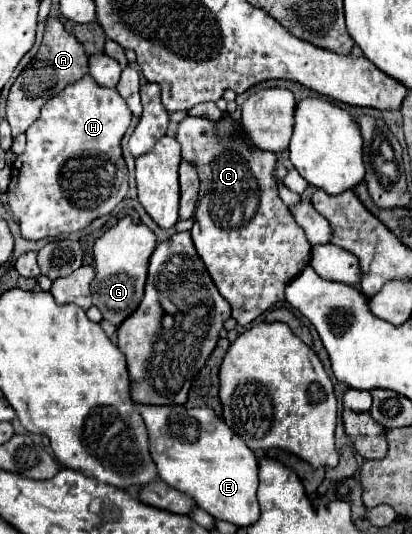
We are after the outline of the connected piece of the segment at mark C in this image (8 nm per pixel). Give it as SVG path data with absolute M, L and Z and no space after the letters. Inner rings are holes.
M187 115L179 125L177 141L181 143L183 159L195 165L201 177L199 201L193 213L195 225L191 229L193 245L219 293L229 301L233 319L237 319L239 325L249 325L271 305L285 299L283 291L287 283L311 261L311 245L305 237L305 231L297 225L289 207L279 197L279 185L275 177L277 157L271 151L253 147L245 137L239 137L239 133L231 133L231 137L219 137L213 119L205 117Z

